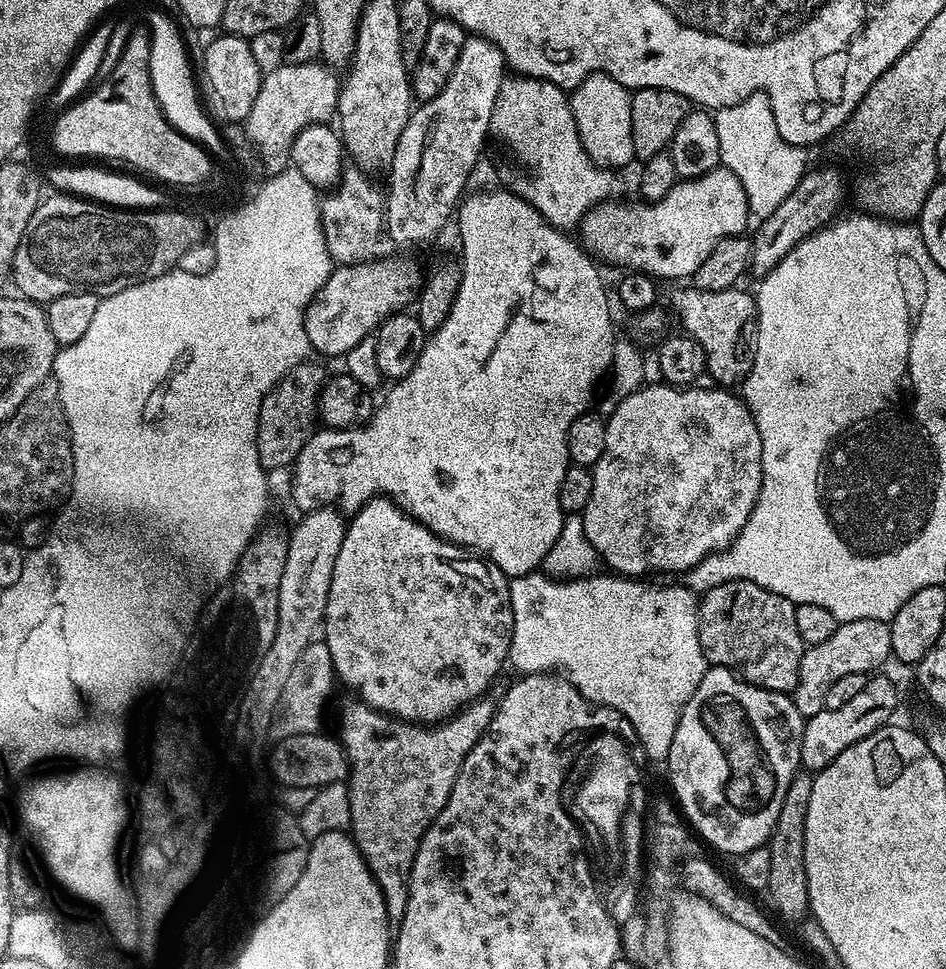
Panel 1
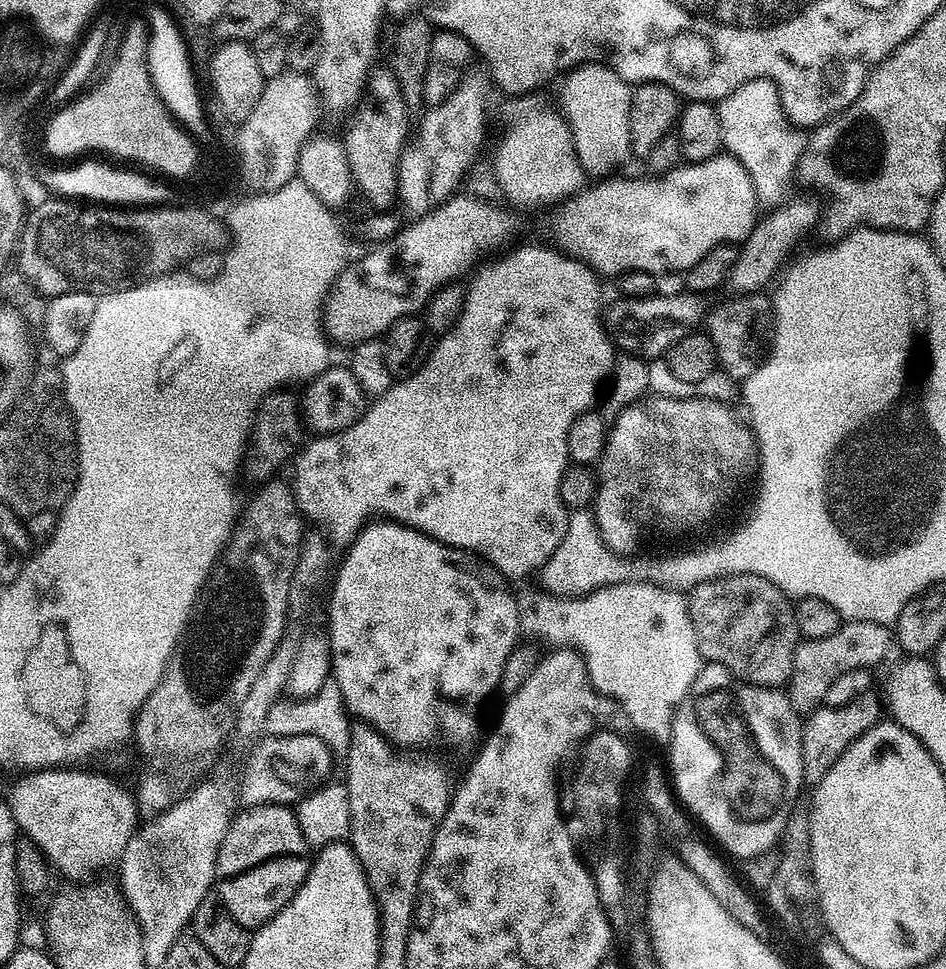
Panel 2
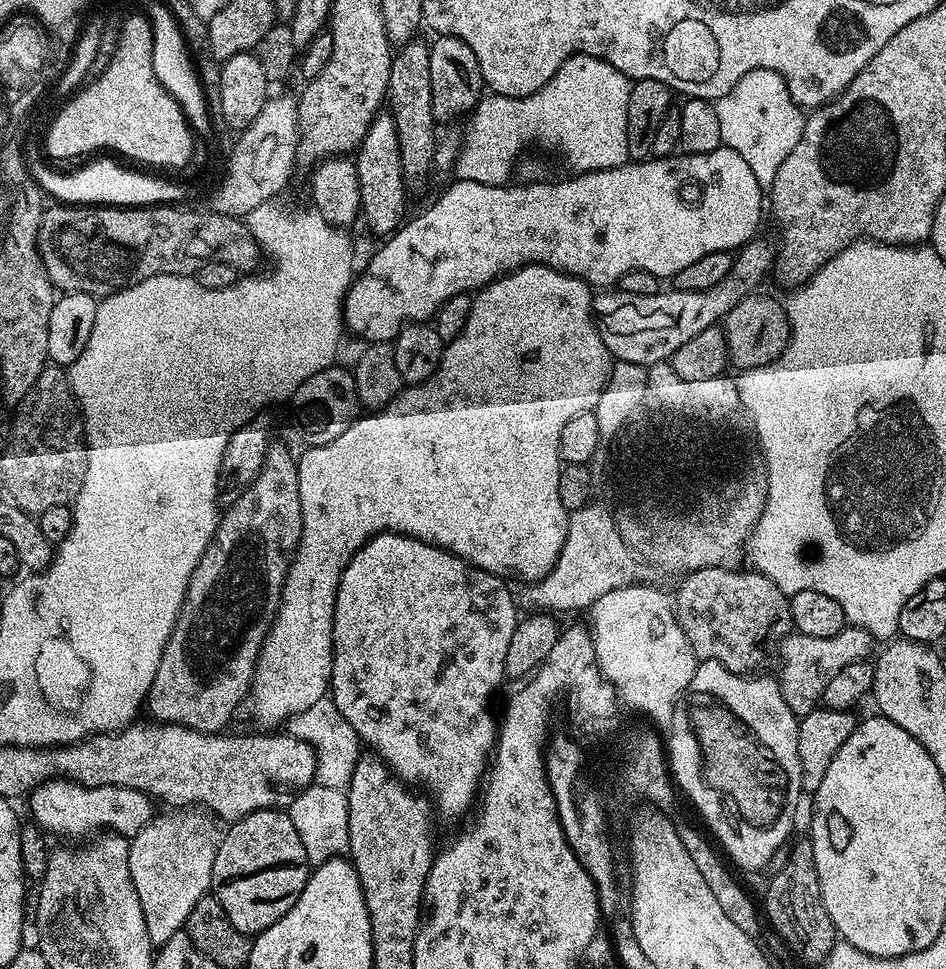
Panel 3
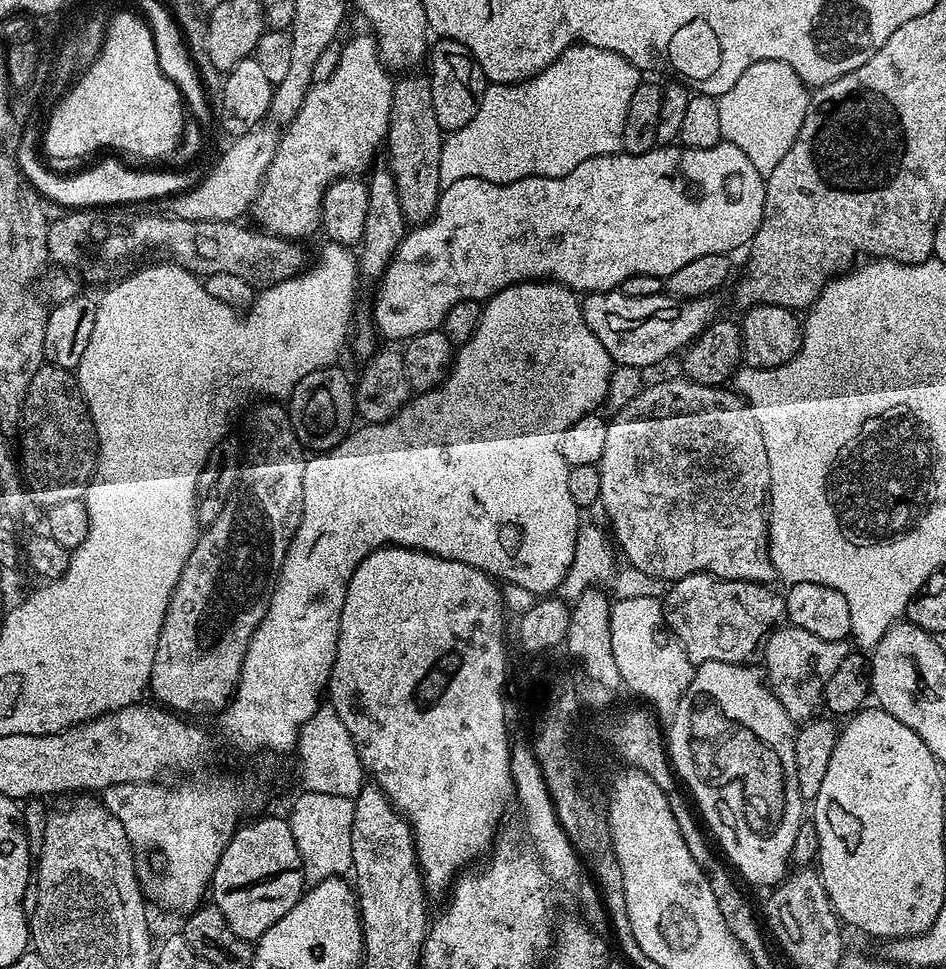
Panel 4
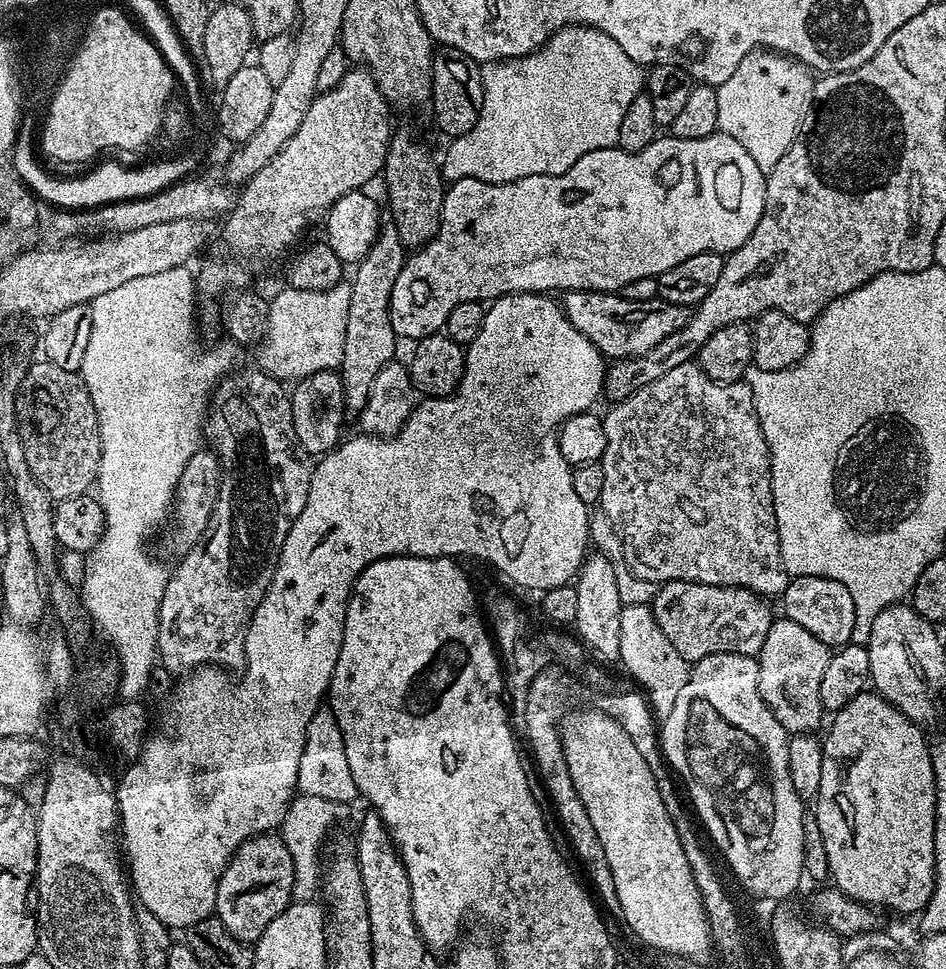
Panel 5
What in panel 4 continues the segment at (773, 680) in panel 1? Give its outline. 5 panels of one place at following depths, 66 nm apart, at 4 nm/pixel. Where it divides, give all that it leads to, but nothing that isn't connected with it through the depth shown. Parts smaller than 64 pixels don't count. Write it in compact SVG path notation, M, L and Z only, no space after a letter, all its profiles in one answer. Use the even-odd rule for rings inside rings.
M699 572L675 581L669 588L662 596L664 622L694 666L706 662L751 665L752 659L761 655L764 641L786 616L784 596L766 584L723 580Z

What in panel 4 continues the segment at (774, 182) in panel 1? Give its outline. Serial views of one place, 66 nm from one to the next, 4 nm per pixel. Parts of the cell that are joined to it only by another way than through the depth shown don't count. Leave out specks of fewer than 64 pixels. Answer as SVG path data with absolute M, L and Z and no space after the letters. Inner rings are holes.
M754 62L742 70L742 78L718 97L718 119L722 137L727 143L738 146L750 158L754 170L767 178L786 158L786 150L794 146L798 130L810 110L810 88L786 62Z

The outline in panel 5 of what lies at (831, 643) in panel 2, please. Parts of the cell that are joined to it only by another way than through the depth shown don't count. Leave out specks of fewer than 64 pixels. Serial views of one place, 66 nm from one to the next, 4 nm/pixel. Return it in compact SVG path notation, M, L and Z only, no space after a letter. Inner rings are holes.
M787 618L773 619L770 634L766 634L766 642L762 642L758 657L756 685L766 706L770 706L770 710L788 733L815 733L820 719L825 719L820 691L822 674L826 674L826 666L831 657L829 645L818 642L818 638L814 638L810 630L798 626L798 622Z

